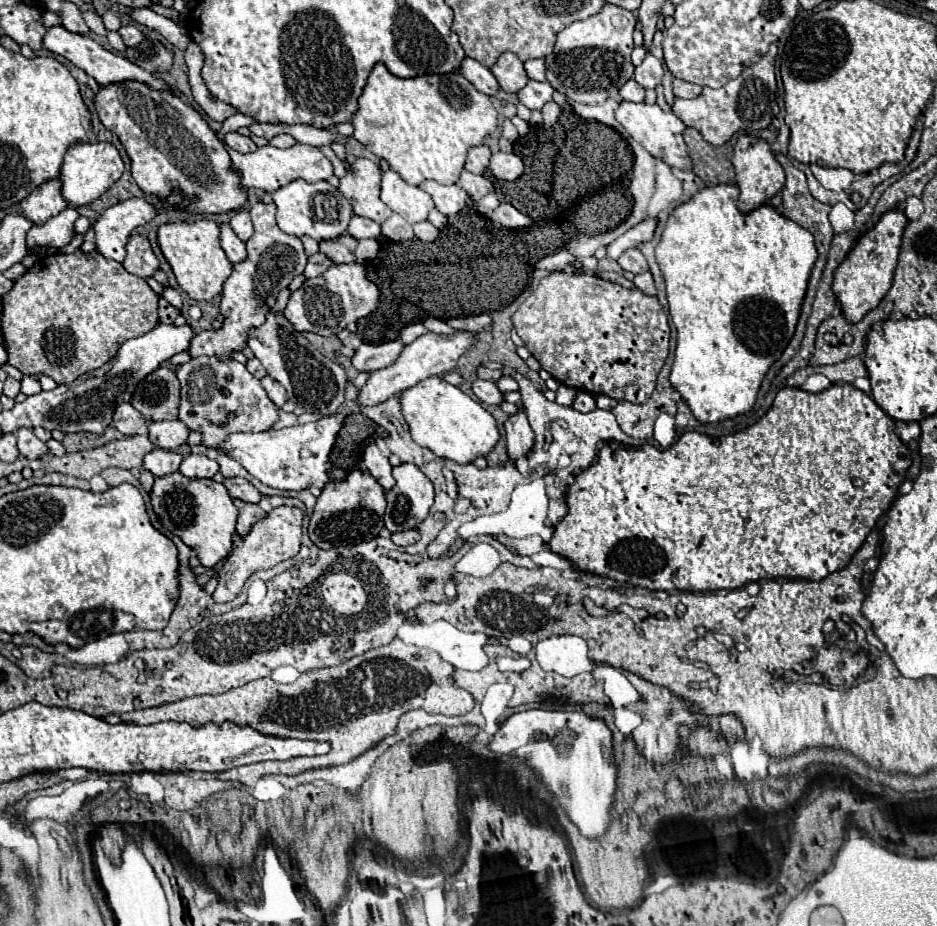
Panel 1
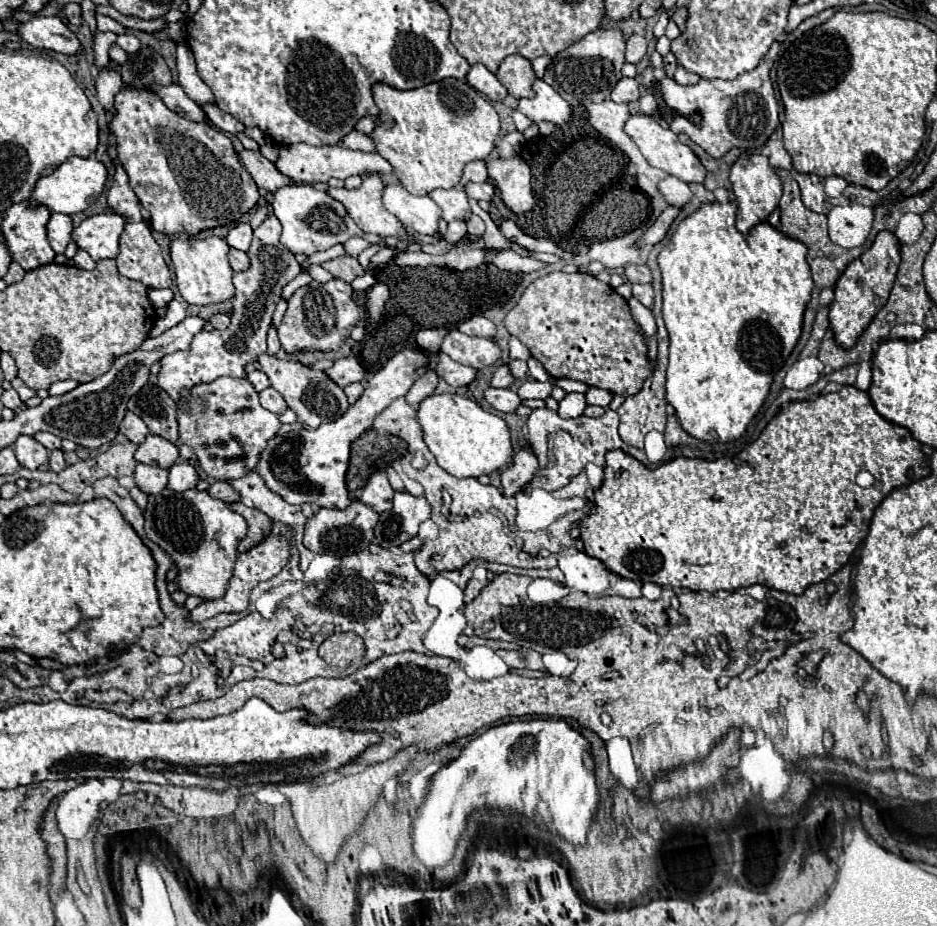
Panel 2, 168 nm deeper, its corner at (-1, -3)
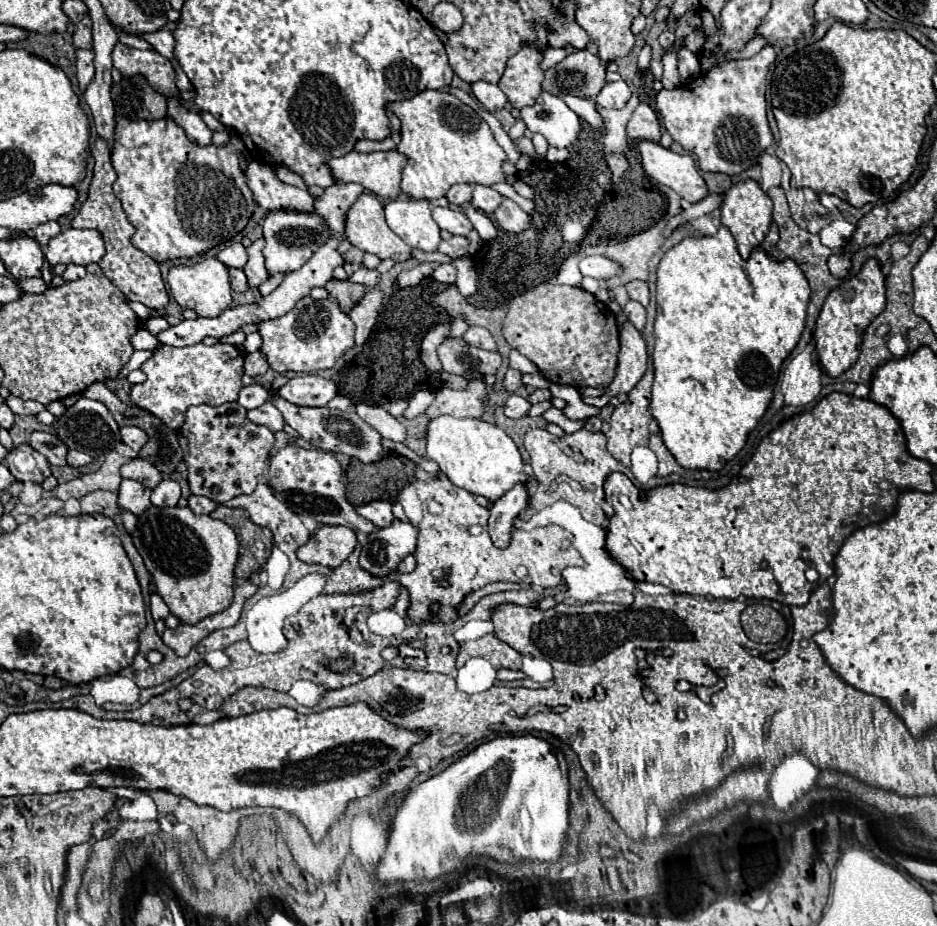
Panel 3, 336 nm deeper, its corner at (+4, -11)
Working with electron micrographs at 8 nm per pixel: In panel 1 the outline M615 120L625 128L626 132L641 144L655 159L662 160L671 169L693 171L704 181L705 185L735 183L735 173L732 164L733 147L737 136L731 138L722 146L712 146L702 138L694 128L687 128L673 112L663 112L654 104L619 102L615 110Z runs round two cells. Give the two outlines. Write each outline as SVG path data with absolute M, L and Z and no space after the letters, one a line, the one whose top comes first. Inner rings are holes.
M621 101L615 110L615 120L655 159L662 160L671 169L693 171L693 162L683 139L683 130L687 127L673 112L663 112L655 103Z
M685 128L683 139L693 162L693 172L704 181L705 185L735 183L731 159L737 136L722 146L712 146L702 138L700 132L694 128Z

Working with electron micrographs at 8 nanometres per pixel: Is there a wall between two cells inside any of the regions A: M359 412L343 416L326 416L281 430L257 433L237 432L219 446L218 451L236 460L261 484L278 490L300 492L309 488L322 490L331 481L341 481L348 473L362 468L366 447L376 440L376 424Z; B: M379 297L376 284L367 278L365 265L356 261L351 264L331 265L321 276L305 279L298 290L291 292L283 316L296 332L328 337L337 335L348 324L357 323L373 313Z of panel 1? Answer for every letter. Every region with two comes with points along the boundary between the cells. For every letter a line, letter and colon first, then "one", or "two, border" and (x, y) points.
A: two, border (345, 419), (330, 452), (331, 467), (329, 474), (331, 480)
B: one

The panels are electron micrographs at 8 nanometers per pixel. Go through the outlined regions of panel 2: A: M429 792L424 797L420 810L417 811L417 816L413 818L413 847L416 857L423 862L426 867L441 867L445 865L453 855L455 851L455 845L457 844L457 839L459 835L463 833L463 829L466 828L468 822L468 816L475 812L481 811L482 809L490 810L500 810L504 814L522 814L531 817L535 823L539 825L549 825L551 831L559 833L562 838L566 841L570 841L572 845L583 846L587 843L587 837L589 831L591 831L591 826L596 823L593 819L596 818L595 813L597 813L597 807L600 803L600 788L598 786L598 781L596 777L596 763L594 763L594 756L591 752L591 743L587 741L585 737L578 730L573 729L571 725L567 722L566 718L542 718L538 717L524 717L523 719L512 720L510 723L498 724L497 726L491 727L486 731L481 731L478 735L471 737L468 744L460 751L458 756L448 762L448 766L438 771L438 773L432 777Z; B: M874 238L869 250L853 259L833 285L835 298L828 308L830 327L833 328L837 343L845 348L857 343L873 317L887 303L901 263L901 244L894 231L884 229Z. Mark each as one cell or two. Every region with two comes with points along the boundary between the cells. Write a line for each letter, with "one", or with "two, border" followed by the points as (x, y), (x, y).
A: one
B: one

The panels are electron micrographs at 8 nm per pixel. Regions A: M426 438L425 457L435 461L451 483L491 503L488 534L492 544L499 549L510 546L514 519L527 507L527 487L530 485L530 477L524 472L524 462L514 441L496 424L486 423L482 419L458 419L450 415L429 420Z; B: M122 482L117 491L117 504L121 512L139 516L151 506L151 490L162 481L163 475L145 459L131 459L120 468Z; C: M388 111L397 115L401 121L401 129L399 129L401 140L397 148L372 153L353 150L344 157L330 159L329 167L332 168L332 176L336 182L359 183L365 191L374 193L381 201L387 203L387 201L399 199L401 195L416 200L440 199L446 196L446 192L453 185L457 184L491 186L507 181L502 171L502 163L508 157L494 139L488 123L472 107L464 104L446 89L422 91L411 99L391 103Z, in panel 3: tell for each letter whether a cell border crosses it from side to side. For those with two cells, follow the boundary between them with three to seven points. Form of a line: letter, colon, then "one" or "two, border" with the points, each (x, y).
A: two, border (526, 488), (522, 484), (516, 484), (491, 504)
B: two, border (122, 480), (124, 478), (137, 480), (150, 490)
C: two, border (397, 148), (407, 159), (400, 173), (400, 191), (402, 194)

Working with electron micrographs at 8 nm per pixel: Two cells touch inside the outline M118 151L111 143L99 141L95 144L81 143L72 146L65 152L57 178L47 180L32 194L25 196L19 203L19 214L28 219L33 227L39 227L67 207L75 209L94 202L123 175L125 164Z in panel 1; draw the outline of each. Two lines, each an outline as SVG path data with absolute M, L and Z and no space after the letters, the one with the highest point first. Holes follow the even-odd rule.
M97 141L95 144L76 144L65 152L57 181L61 183L61 199L68 203L68 207L75 209L94 202L120 179L125 164L118 151L111 143Z
M57 178L40 184L32 194L20 201L19 214L28 219L33 227L39 227L50 217L62 212L68 207L68 203L61 199L60 186Z

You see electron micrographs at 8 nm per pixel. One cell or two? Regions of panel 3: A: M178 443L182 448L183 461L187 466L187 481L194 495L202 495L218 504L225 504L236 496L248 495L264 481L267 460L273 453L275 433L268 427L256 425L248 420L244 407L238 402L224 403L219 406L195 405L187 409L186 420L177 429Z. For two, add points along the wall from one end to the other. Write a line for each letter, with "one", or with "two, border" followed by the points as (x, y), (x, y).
A: one

